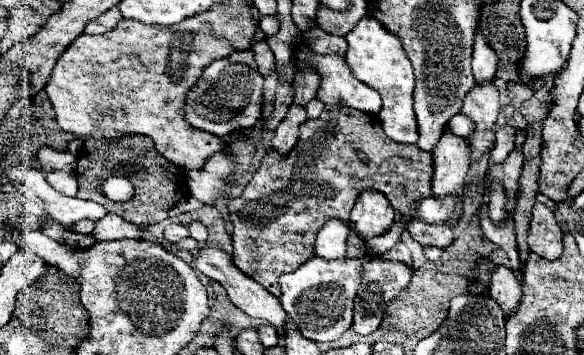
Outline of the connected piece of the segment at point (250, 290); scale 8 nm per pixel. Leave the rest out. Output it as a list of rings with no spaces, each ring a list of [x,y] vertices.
[[[213,244],[209,248],[201,248],[199,254],[195,254],[195,260],[193,260],[193,266],[203,272],[205,276],[209,276],[211,280],[219,282],[225,290],[227,290],[227,296],[229,300],[241,308],[245,314],[249,314],[251,318],[261,318],[261,320],[267,320],[269,326],[273,326],[277,330],[279,336],[285,336],[285,324],[287,324],[287,314],[285,310],[281,308],[281,304],[277,302],[277,298],[273,294],[269,294],[263,286],[257,286],[257,282],[253,282],[251,278],[245,278],[245,274],[241,274],[241,270],[237,270],[237,266],[231,262],[229,254],[221,250],[219,244]]]

